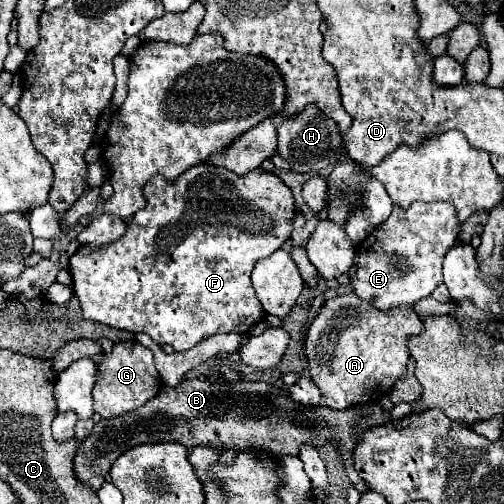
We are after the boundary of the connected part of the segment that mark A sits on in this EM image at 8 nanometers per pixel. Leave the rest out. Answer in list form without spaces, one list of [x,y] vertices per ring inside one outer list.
[[[355,294],[327,300],[311,322],[305,338],[307,370],[321,390],[323,404],[333,410],[345,410],[351,406],[373,404],[387,396],[407,366],[407,338],[419,334],[421,328],[423,322],[413,306],[393,306],[383,312]]]

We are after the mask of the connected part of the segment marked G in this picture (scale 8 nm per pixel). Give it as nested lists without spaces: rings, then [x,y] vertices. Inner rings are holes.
[[[137,340],[117,342],[113,344],[111,352],[103,354],[103,360],[99,364],[99,376],[93,386],[95,412],[99,412],[101,418],[113,418],[113,416],[125,414],[129,410],[143,406],[153,396],[157,396],[161,386],[163,386],[163,380],[155,368],[153,352],[141,346]]]

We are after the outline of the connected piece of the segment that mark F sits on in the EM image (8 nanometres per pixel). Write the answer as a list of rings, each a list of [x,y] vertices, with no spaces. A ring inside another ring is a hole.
[[[207,162],[197,164],[195,168],[189,168],[185,174],[177,176],[175,180],[165,180],[163,176],[151,176],[149,182],[143,188],[143,196],[147,200],[147,206],[143,210],[139,210],[129,222],[127,222],[127,230],[125,234],[113,242],[111,246],[105,248],[91,248],[91,246],[81,246],[69,260],[69,272],[73,278],[73,292],[81,302],[81,310],[83,316],[87,320],[95,320],[119,330],[129,330],[129,332],[145,332],[149,334],[157,344],[171,344],[177,352],[189,350],[193,346],[197,346],[201,340],[219,334],[219,332],[239,332],[239,334],[247,334],[249,328],[253,324],[257,324],[259,320],[263,320],[263,308],[261,302],[255,296],[253,284],[251,284],[251,272],[255,268],[255,264],[267,256],[271,256],[277,248],[283,246],[283,242],[291,236],[293,230],[293,216],[295,216],[295,202],[293,202],[293,194],[291,190],[285,186],[285,182],[273,174],[267,172],[263,168],[255,168],[245,176],[237,176],[235,172],[229,172],[225,168],[219,166],[211,166]],[[233,224],[253,224],[253,234],[233,226]]]

